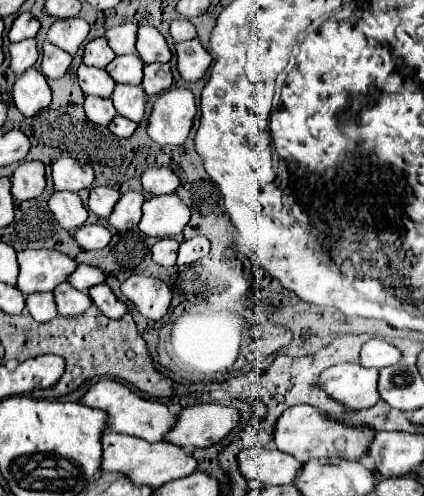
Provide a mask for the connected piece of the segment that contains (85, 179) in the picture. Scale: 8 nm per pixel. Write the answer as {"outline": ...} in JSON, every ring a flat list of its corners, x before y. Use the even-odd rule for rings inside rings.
{"outline":[[60,157,52,163,52,181,56,191,80,191,92,185,94,171,90,165,80,167,70,157]]}

